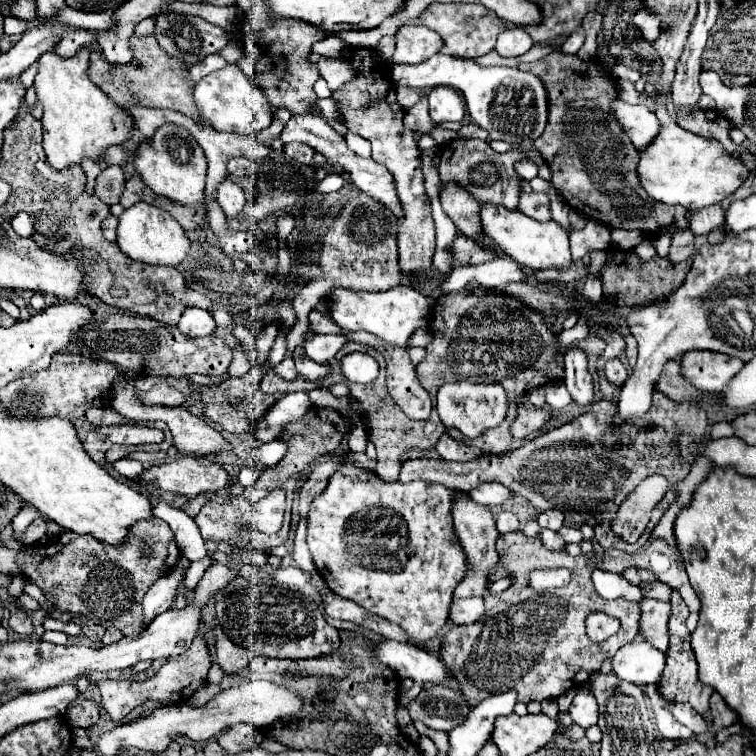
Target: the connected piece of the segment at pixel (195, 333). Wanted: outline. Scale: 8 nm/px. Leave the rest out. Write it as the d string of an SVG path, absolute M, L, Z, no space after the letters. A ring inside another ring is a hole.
M185 309L177 327L181 333L185 333L189 337L205 337L217 329L213 315L203 309Z

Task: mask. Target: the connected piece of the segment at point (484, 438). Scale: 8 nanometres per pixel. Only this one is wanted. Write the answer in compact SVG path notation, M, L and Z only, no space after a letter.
M515 413L511 417L505 417L505 421L497 429L489 429L481 437L473 439L473 447L483 449L485 453L503 453L503 451L509 451L511 449L509 425L511 425L513 417L515 417Z

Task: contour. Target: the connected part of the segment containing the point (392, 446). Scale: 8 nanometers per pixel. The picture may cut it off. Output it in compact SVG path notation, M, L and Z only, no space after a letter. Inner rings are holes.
M349 341L335 357L335 363L333 365L333 373L331 373L331 383L337 383L337 379L343 379L341 375L341 369L339 369L339 363L341 359L349 353L349 351L363 351L363 353L371 353L375 355L377 363L379 363L379 377L371 383L371 385L363 385L363 407L369 409L369 419L371 419L371 425L369 425L369 437L371 441L375 443L377 447L377 467L375 467L375 473L383 479L383 481L397 481L399 479L399 471L401 471L401 461L403 461L403 453L407 451L427 451L427 449L433 449L437 439L445 433L445 427L441 423L441 419L437 417L437 411L433 409L431 417L427 421L415 421L415 419L409 419L397 405L395 401L389 397L387 393L387 387L385 387L385 361L383 357L367 347L367 345L359 345L359 343L353 343Z

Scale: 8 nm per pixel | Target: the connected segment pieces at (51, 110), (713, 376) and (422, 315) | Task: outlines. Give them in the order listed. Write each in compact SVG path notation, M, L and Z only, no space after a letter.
M85 49L83 53L71 59L63 59L57 53L45 53L39 57L39 73L35 75L35 89L37 89L37 99L43 103L43 109L45 109L41 117L43 147L45 147L49 163L55 169L67 169L71 165L81 165L83 159L99 161L101 153L109 145L123 145L125 141L133 137L133 129L135 129L133 117L125 117L125 113L121 113L121 109L117 109L117 105L113 105L113 101L109 101L109 97L93 81L89 81L89 75L87 75L89 53L91 49Z
M689 351L681 357L681 375L685 381L709 393L721 393L741 367L741 359L713 351Z
M397 285L389 291L381 291L381 293L369 293L369 291L353 291L353 289L333 289L329 293L329 303L327 303L327 311L331 313L333 321L345 331L345 333L353 333L353 331L367 331L373 333L377 337L381 337L383 341L397 345L397 347L405 347L409 349L409 339L411 335L429 323L429 315L433 311L435 299L423 295L421 291L417 291L411 285Z

